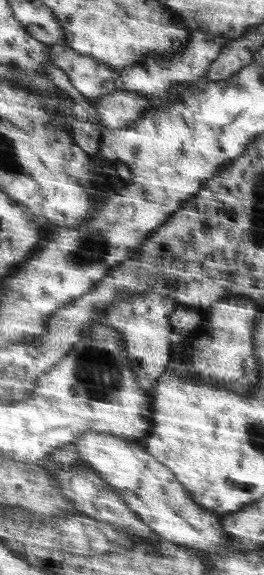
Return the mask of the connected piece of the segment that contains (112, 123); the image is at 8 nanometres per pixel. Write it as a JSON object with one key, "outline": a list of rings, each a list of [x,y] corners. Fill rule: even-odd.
{"outline":[[[118,90],[90,104],[98,111],[104,127],[113,130],[126,128],[138,121],[151,108],[151,99],[126,90]]]}

